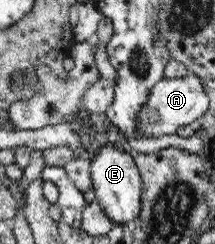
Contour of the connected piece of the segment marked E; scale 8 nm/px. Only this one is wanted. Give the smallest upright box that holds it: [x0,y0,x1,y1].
[91,145,143,225]

